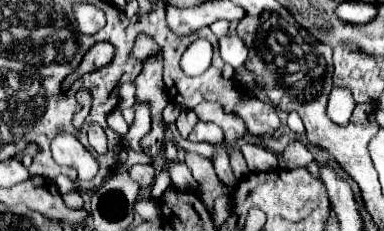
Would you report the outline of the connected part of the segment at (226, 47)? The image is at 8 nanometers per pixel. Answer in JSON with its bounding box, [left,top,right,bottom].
[218,32,246,68]

